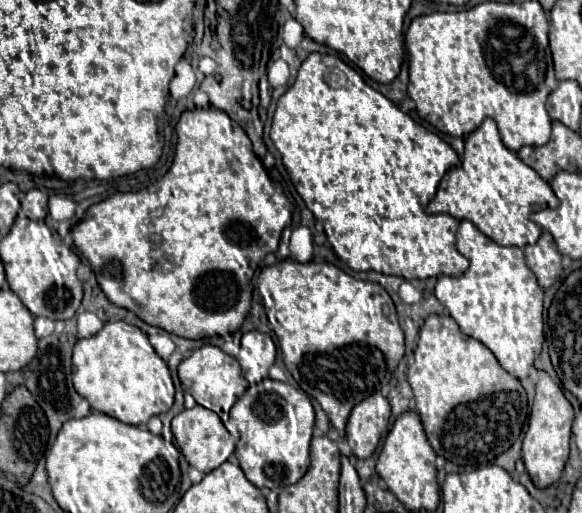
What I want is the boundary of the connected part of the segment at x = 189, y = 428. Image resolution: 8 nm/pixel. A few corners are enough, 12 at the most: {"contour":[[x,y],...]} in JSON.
{"contour":[[194,406],[171,421],[188,464],[208,474],[236,442],[216,412]]}

